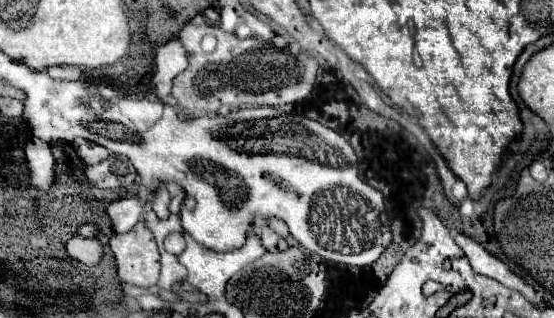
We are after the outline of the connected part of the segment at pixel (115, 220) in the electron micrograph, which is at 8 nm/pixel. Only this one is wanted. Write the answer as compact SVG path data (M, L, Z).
M124 198L124 200L110 204L108 216L112 220L114 232L126 232L126 230L134 228L148 202L150 202L150 198Z

